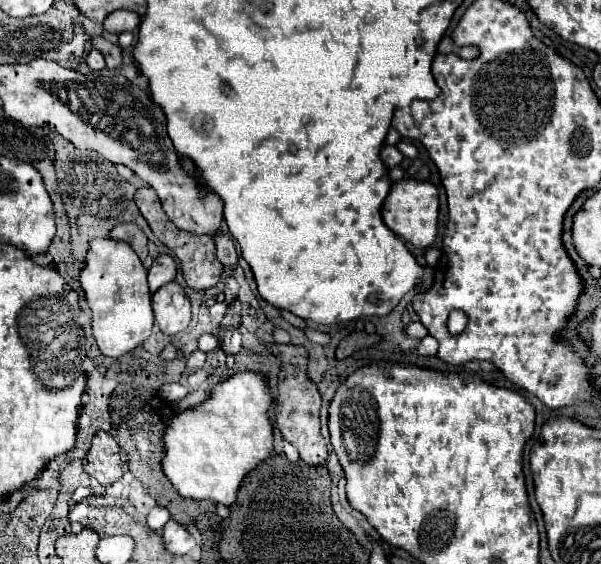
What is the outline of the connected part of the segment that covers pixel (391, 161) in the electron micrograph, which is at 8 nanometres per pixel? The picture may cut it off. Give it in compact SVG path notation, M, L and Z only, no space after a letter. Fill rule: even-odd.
M385 145L383 151L381 151L381 159L387 167L395 167L403 161L403 153L397 149L397 147L391 147L391 145Z

